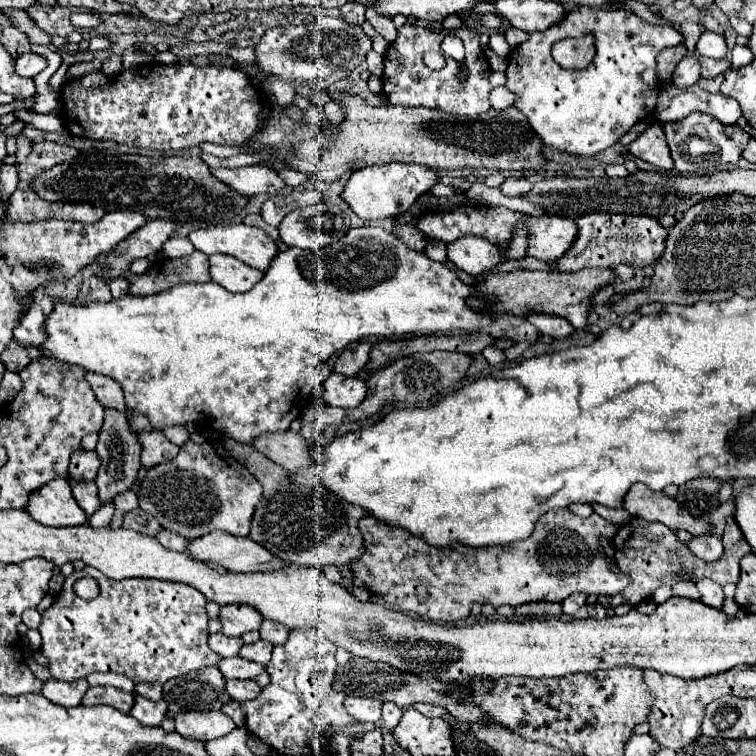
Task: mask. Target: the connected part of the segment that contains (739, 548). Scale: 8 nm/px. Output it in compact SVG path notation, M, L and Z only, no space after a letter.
M730 517L730 525L732 525L732 533L724 533L724 555L716 563L706 563L700 561L696 555L692 555L686 543L678 541L676 533L670 527L664 527L660 523L648 523L644 519L630 519L626 525L618 529L614 537L614 549L616 549L614 557L618 561L620 571L630 577L630 585L612 597L598 597L598 601L606 609L612 609L614 613L628 613L632 605L650 599L654 589L660 585L674 585L676 581L700 581L702 577L710 577L720 585L738 583L740 559L746 553L752 553L752 547L746 543L734 517Z

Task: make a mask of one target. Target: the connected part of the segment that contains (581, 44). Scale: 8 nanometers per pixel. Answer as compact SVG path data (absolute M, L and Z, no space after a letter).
M586 33L582 37L566 37L552 45L554 61L564 69L584 69L596 55L594 35Z

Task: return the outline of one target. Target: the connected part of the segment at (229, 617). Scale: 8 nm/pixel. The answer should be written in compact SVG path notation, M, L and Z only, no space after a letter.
M230 605L220 611L220 633L226 637L240 637L248 631L260 629L262 615L248 605Z

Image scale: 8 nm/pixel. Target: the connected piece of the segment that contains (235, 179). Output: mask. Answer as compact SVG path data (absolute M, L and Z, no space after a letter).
M250 165L238 169L218 167L212 169L212 175L244 197L258 195L258 193L272 193L284 187L282 179L270 165Z

